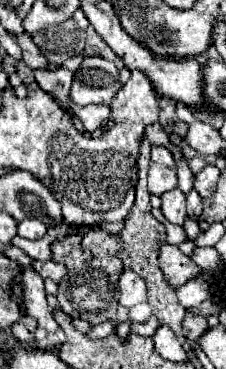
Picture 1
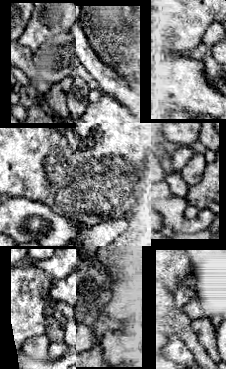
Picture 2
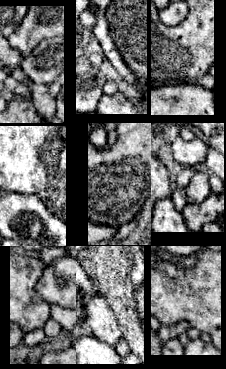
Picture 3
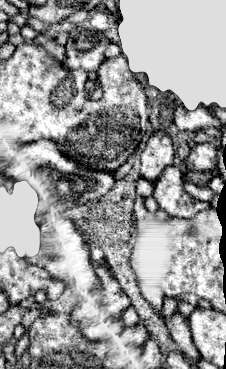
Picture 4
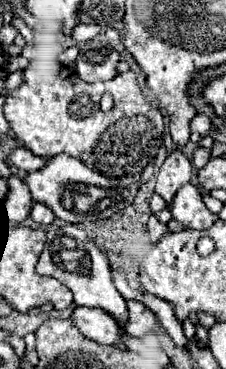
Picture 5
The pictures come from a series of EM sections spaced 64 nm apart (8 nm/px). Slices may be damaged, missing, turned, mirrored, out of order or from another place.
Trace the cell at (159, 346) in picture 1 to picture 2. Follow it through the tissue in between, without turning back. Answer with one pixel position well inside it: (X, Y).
(177, 351)

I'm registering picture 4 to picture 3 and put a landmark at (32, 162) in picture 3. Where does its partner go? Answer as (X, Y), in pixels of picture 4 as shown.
(41, 112)

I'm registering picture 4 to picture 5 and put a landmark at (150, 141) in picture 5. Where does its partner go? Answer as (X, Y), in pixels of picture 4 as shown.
(134, 127)

